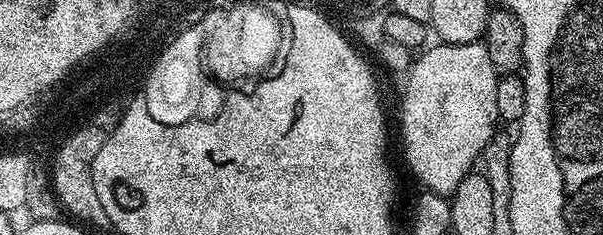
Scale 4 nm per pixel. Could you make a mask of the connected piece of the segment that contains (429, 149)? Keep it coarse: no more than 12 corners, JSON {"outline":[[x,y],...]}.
{"outline":[[484,42],[426,46],[401,95],[401,143],[452,196],[498,130]]}

